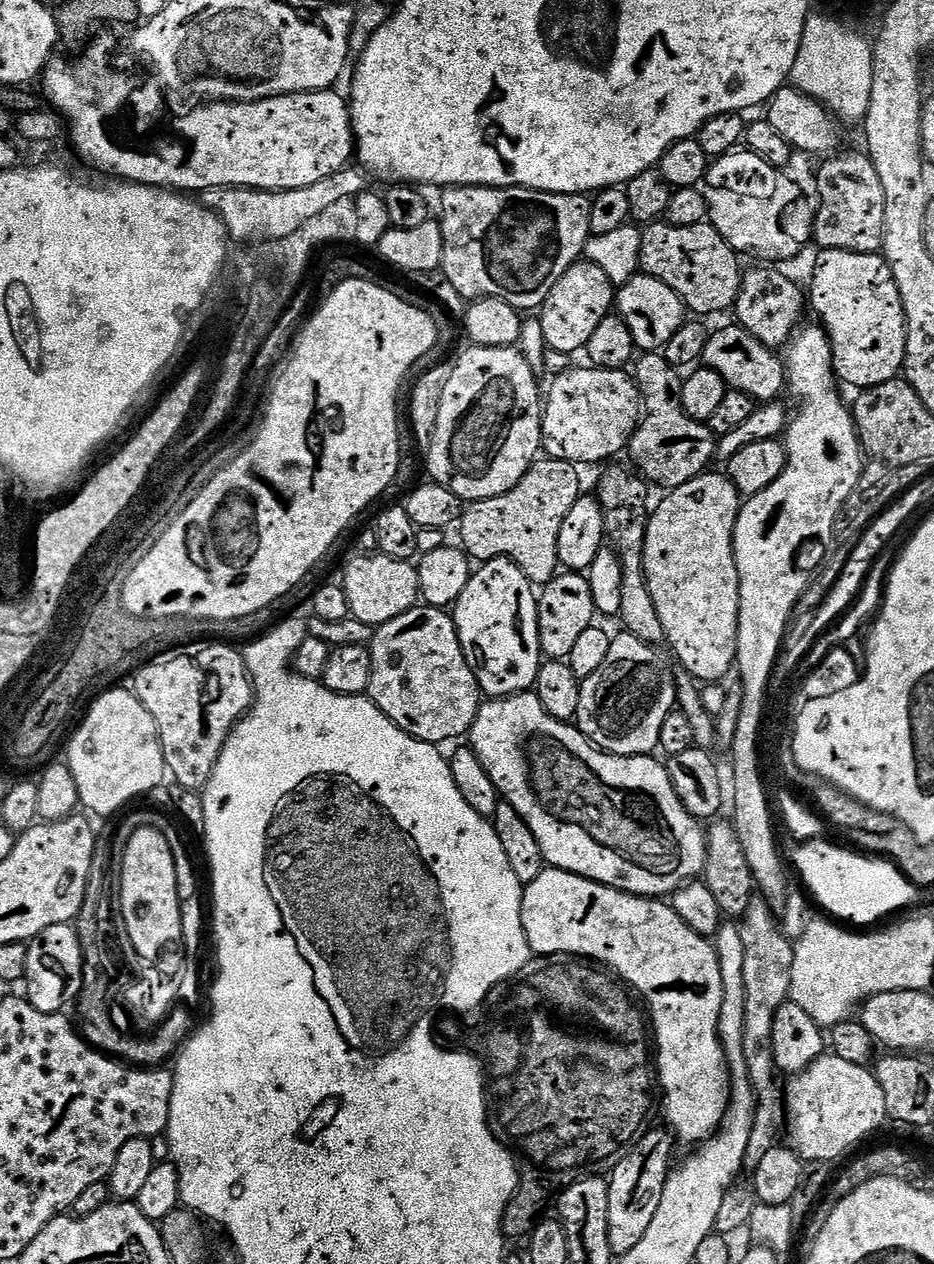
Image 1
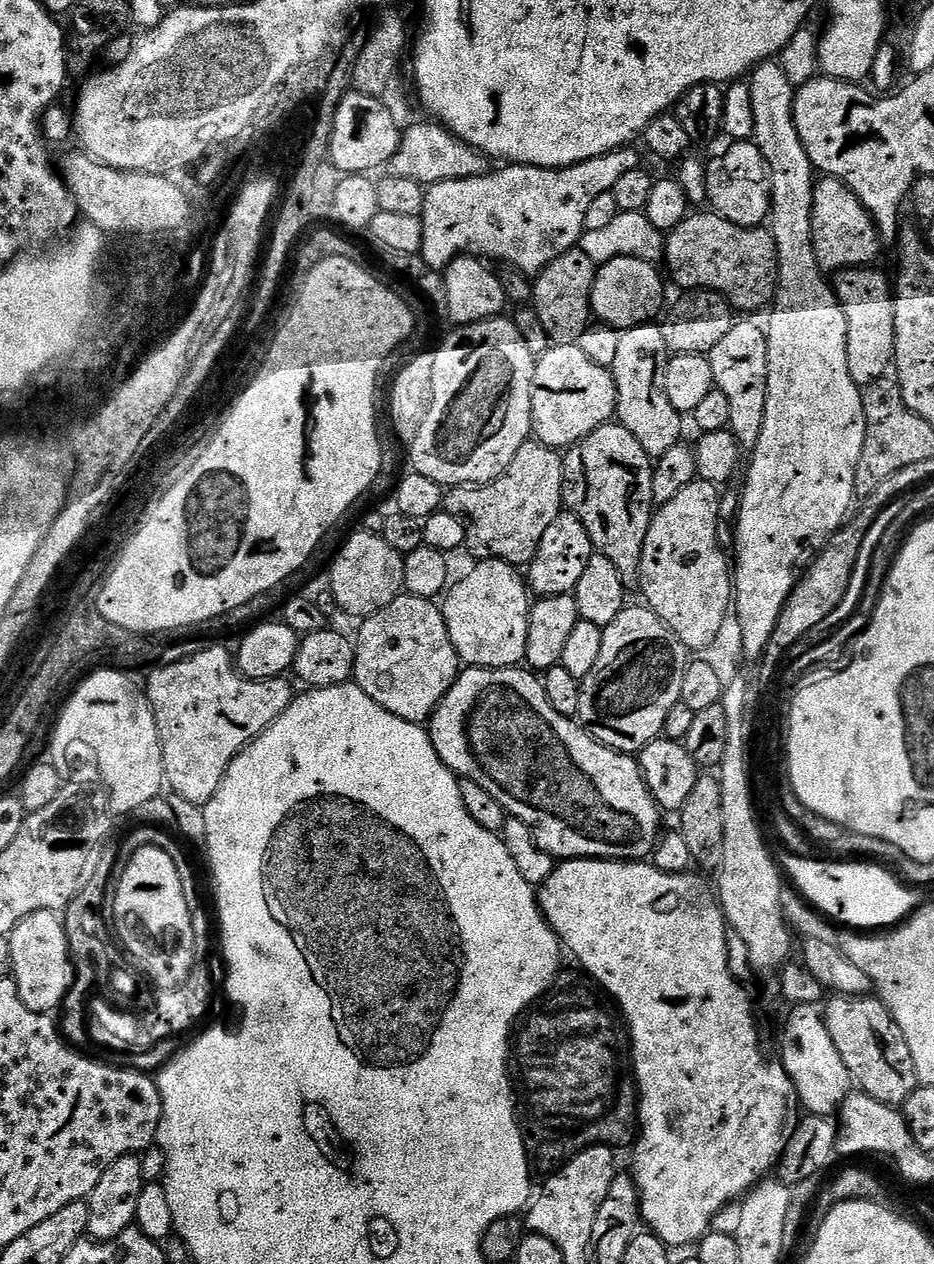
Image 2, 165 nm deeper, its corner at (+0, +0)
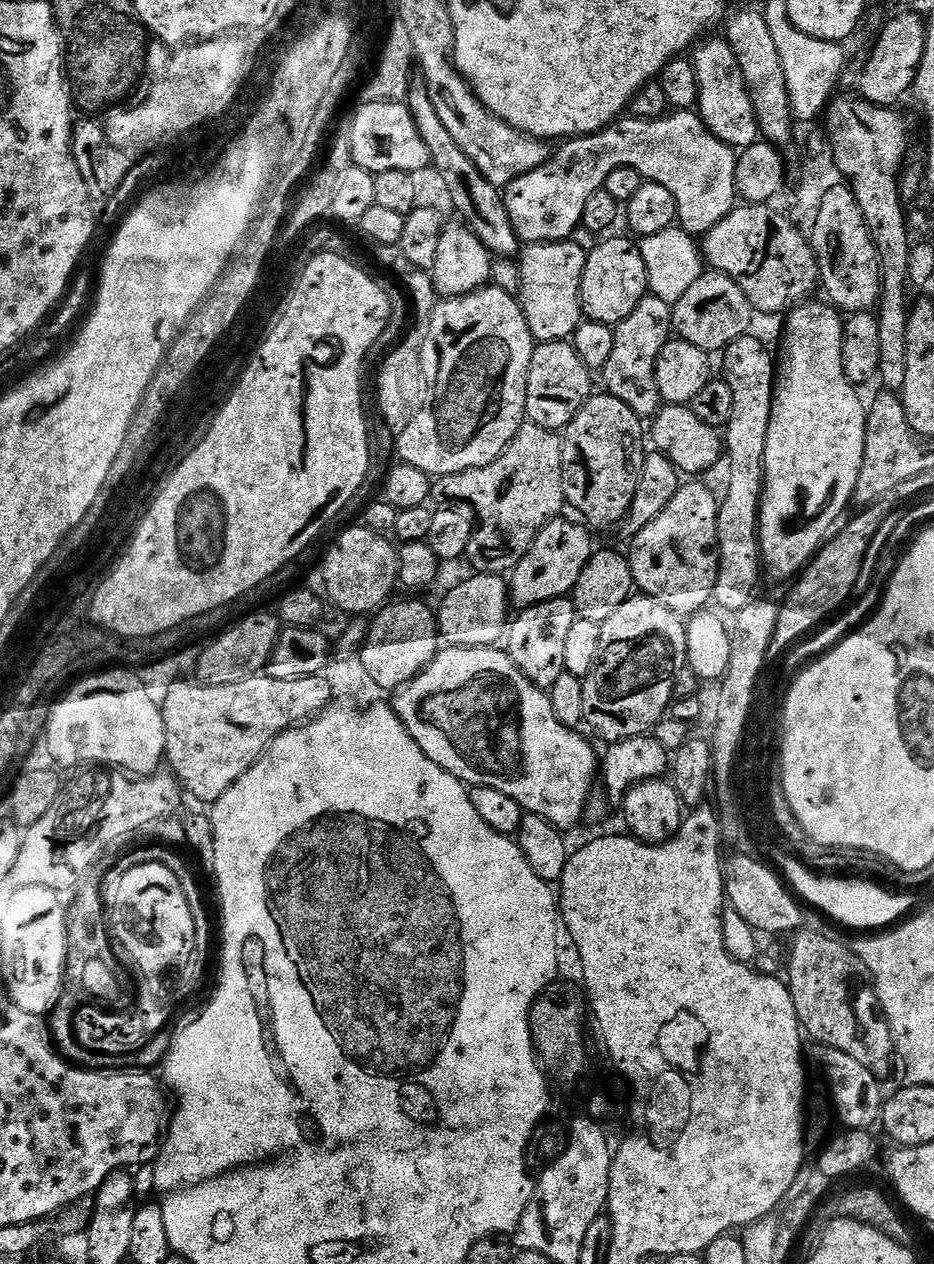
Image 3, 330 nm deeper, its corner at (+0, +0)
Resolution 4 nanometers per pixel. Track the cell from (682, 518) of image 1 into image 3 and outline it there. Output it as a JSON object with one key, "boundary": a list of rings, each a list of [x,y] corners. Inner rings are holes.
{"boundary":[[[704,482],[681,483],[678,494],[670,498],[670,506],[637,534],[631,537],[632,552],[627,553],[632,571],[633,585],[643,595],[662,602],[677,616],[691,618],[698,612],[705,611],[713,603],[716,594],[716,579],[720,569],[720,558],[716,546],[716,523],[718,522],[718,496],[711,492]]]}

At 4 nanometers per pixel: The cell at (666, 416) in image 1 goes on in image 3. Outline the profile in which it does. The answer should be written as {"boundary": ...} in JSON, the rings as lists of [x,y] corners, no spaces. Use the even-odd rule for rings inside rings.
{"boundary":[[[647,295],[621,324],[614,328],[614,351],[610,354],[610,362],[602,370],[607,395],[618,398],[634,410],[641,418],[655,417],[662,407],[658,382],[656,381],[656,367],[658,354],[673,339],[672,331],[673,305],[662,302],[662,298]]]}

